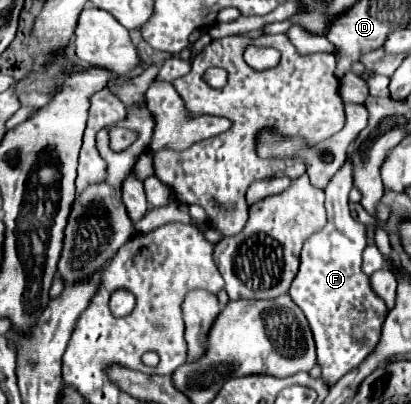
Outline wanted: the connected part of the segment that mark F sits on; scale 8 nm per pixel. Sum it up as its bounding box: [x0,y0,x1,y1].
[288,163,388,385]

